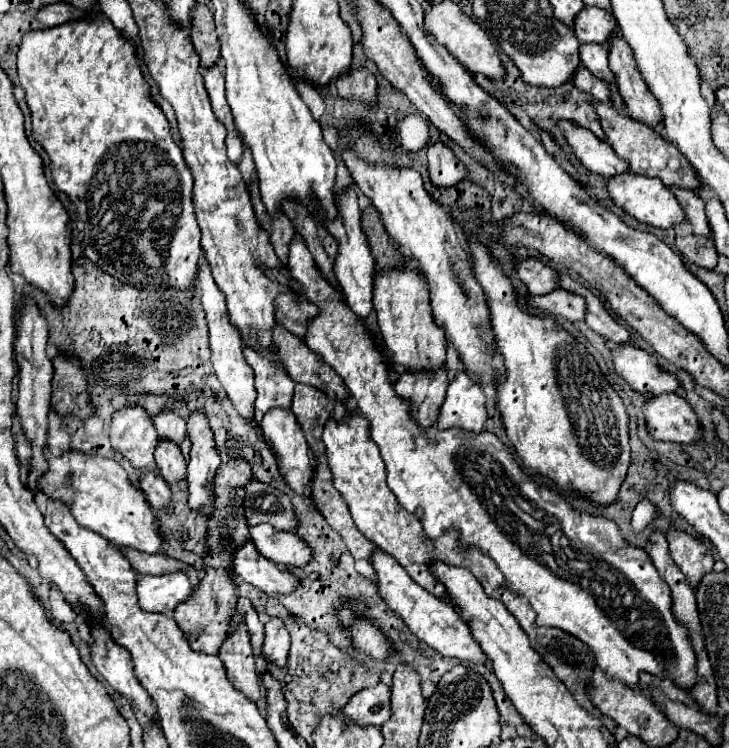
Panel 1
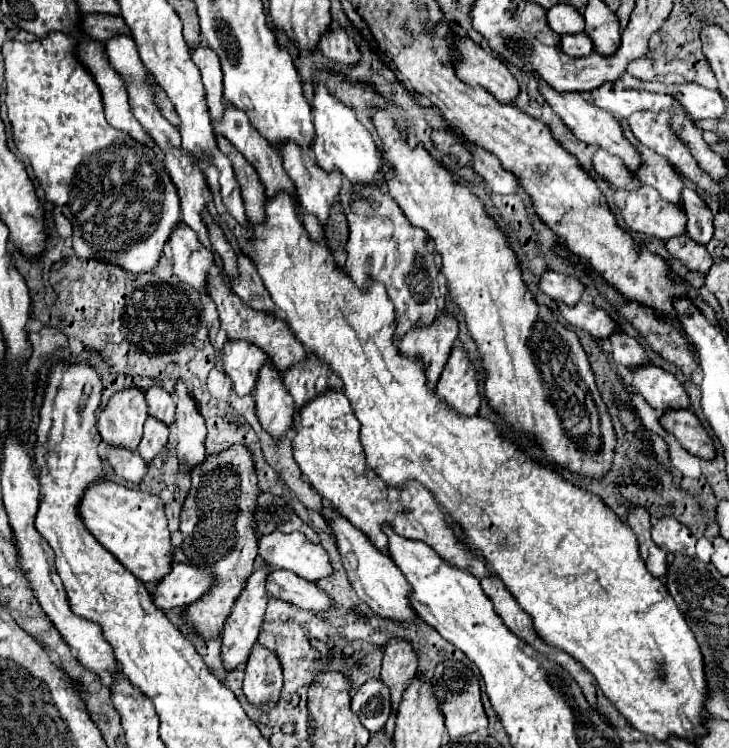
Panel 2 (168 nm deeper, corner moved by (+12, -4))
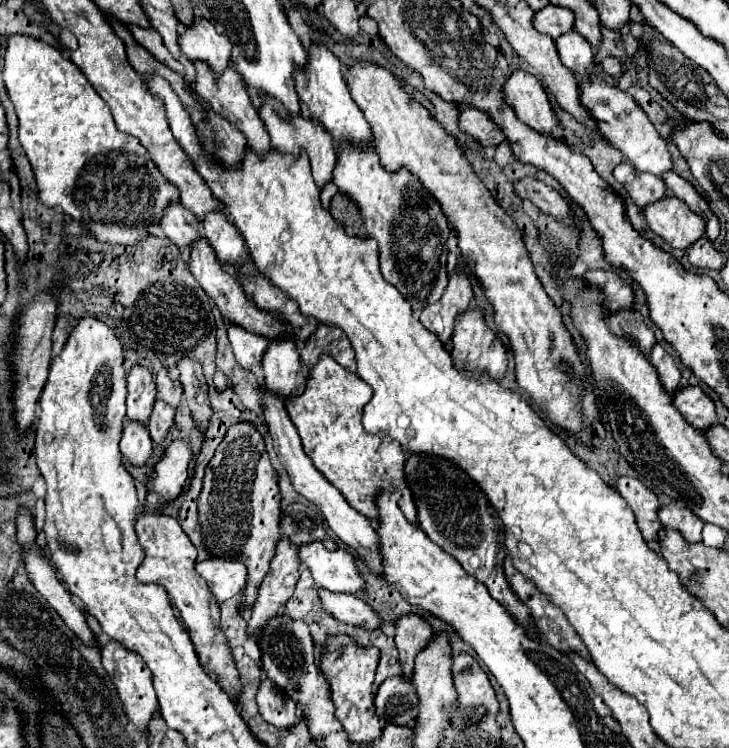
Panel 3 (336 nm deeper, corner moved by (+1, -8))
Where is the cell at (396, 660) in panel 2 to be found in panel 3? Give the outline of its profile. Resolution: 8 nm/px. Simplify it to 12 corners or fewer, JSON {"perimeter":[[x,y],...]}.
{"perimeter":[[403,616],[395,646],[403,678],[413,674],[413,660],[433,638],[421,616]]}

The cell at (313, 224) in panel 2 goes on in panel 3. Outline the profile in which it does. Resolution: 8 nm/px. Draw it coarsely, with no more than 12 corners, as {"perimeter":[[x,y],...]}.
{"perimeter":[[333,182],[323,188],[320,202],[330,211],[331,199],[339,189]]}

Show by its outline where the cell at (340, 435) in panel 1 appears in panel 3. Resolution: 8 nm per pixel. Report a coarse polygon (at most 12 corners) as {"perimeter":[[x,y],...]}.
{"perimeter":[[331,356],[285,402],[313,466],[357,512],[399,492],[405,452],[361,424],[371,388]]}

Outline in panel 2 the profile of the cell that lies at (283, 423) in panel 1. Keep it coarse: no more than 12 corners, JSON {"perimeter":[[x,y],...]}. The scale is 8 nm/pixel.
{"perimeter":[[272,362],[258,374],[254,398],[274,438],[292,428],[296,404]]}

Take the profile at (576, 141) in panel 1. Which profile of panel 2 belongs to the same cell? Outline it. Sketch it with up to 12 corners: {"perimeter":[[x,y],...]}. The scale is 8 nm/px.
{"perimeter":[[604,152],[594,154],[594,170],[612,186],[634,190],[624,162]]}

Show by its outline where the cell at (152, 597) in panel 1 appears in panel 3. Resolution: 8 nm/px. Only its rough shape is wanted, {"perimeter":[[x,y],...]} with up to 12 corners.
{"perimeter":[[209,558],[195,570],[217,602],[243,590],[247,568],[239,560]]}

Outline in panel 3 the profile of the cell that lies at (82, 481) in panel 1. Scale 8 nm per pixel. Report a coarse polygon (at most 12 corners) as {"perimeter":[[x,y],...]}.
{"perimeter":[[137,514],[137,578],[175,602],[201,664],[241,688],[219,606],[177,518]]}

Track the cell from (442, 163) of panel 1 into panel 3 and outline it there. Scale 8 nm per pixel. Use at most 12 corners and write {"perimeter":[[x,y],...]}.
{"perimeter":[[475,108],[459,116],[459,128],[481,148],[503,142],[501,130]]}

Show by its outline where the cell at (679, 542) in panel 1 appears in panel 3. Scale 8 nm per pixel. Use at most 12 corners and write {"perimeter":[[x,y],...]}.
{"perimeter":[[689,508],[659,510],[663,528],[681,532],[689,544],[701,542],[703,522]]}

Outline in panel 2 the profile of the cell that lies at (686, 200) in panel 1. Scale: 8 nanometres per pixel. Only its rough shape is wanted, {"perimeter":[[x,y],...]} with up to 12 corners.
{"perimeter":[[626,120],[624,136],[642,158],[632,174],[680,204],[680,174],[664,156],[640,146]]}

